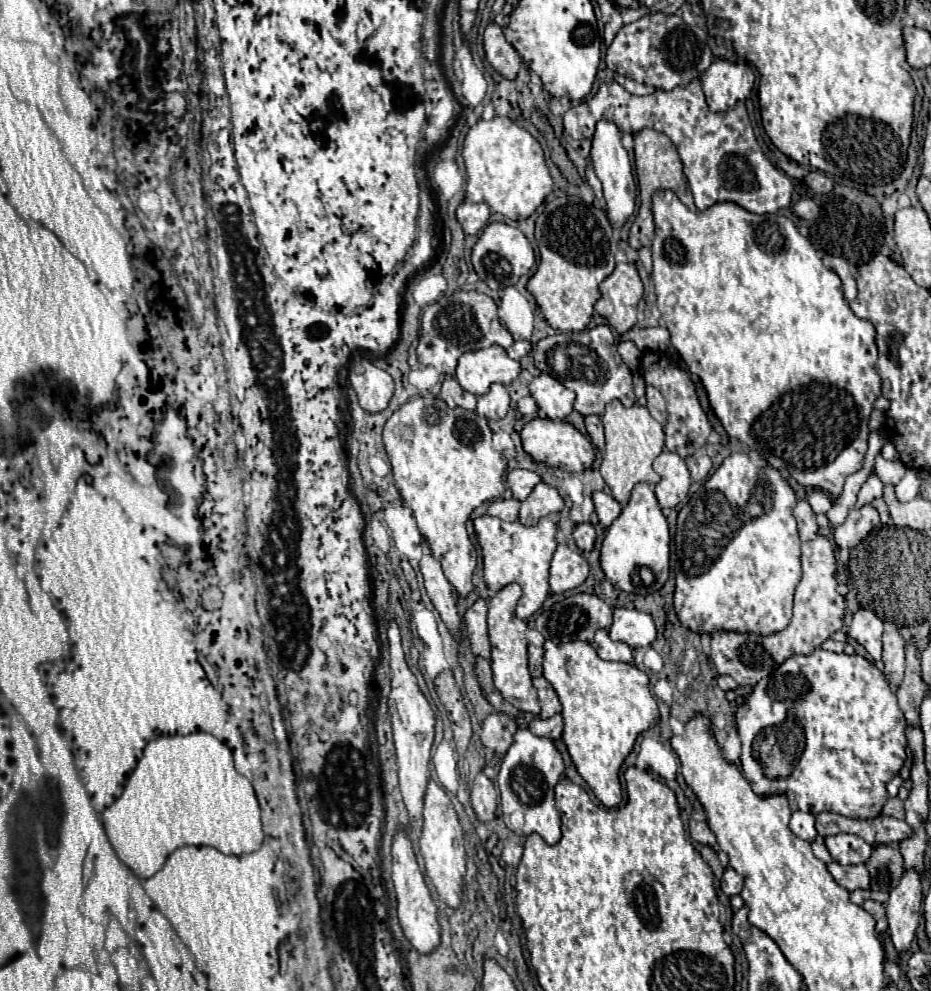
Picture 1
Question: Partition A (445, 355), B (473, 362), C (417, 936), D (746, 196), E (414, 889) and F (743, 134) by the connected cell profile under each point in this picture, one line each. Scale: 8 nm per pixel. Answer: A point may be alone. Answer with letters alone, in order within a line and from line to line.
A
B
C E
D F

